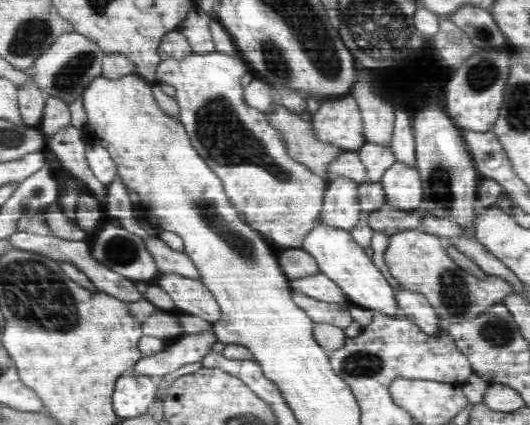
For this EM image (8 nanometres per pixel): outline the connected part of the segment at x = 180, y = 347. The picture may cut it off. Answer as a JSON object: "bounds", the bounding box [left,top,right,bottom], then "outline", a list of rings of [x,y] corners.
{"bounds":[132,329,217,378],"outline":[[[208,329],[204,333],[196,333],[196,335],[194,333],[181,335],[174,344],[167,346],[157,354],[142,357],[132,367],[133,373],[161,378],[187,363],[200,361],[216,342],[217,336],[214,335],[213,329]]]}

